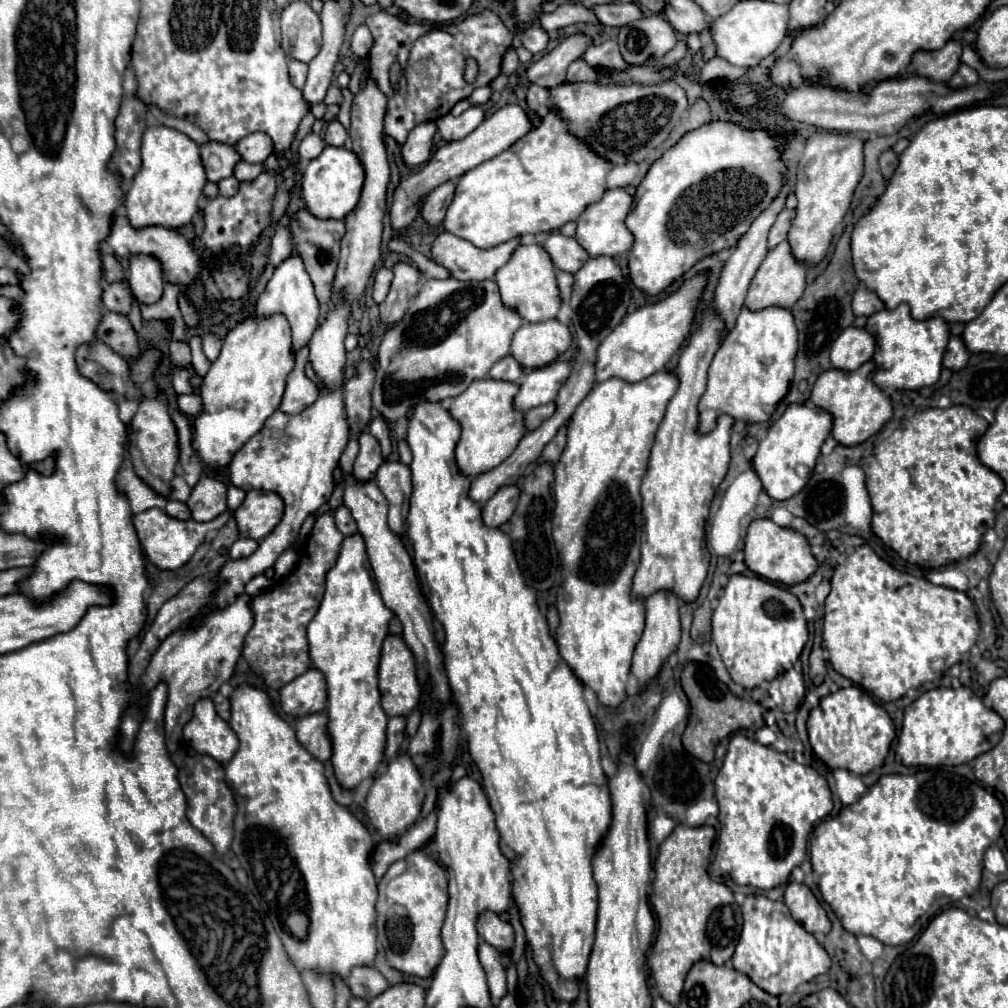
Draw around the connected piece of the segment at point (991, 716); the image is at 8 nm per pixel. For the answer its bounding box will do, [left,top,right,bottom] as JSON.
[896,687,1005,767]

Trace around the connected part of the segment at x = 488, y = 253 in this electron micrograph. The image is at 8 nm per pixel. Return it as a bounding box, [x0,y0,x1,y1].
[431,233,519,281]

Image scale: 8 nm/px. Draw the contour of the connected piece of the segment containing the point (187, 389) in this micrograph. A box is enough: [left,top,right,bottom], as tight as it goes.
[173,367,195,395]

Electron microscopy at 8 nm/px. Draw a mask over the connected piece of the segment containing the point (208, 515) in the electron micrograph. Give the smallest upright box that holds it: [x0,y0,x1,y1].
[187,477,227,521]

